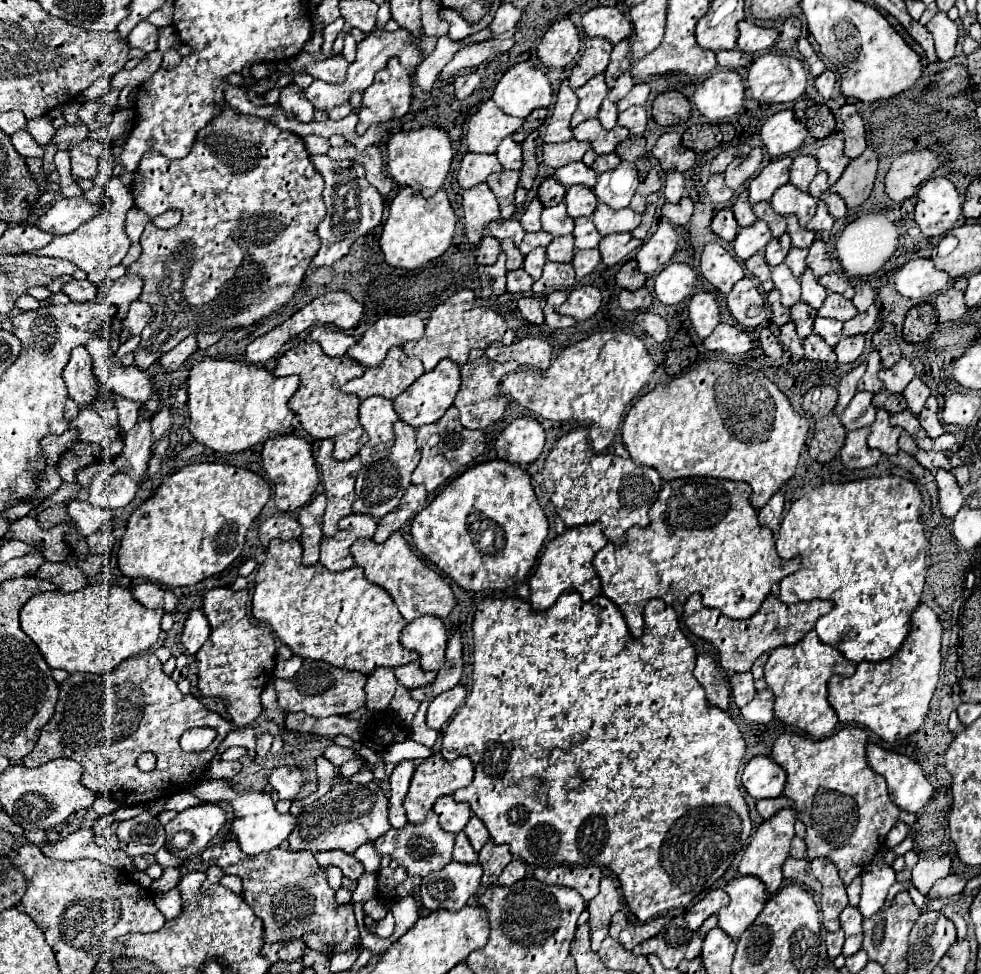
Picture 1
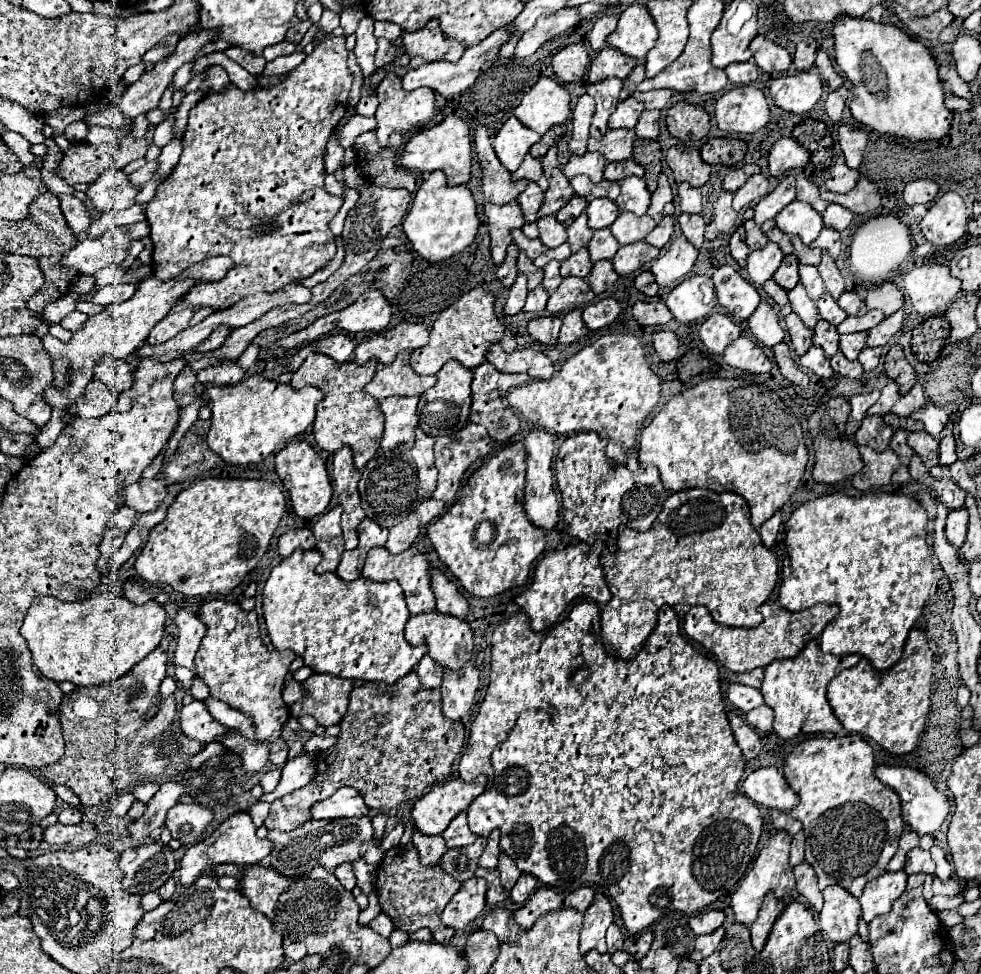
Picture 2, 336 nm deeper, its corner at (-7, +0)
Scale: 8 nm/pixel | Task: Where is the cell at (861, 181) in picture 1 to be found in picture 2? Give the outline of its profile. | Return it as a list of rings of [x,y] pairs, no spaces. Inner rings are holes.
[[[861,176],[859,182],[855,184],[855,188],[847,194],[835,194],[835,192],[821,190],[821,196],[827,202],[835,202],[835,204],[849,208],[853,214],[867,214],[881,206],[879,188],[865,176]]]

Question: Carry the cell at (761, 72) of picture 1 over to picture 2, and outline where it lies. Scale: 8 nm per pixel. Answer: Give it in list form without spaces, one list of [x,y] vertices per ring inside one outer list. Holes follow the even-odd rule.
[[[797,72],[793,76],[779,76],[771,80],[769,96],[775,106],[793,114],[809,112],[821,98],[823,84],[813,72]]]

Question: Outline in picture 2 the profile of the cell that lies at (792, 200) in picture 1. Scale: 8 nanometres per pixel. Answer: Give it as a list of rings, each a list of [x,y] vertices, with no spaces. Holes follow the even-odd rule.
[[[793,200],[791,204],[787,204],[775,216],[775,222],[777,222],[777,228],[783,230],[785,234],[801,236],[803,244],[811,244],[825,226],[821,216],[813,208],[799,200]]]

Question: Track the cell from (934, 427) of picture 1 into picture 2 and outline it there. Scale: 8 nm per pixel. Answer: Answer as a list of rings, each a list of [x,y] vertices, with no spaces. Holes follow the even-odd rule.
[[[947,422],[939,436],[939,464],[951,464],[957,460],[955,440],[953,440],[953,424]]]

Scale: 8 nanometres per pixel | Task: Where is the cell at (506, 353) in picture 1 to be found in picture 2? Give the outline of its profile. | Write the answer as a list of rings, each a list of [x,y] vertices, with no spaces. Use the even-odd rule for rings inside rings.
[[[491,344],[487,360],[495,364],[499,372],[527,372],[535,380],[549,380],[553,376],[551,360],[543,352],[531,348],[517,348],[509,354],[499,344]]]

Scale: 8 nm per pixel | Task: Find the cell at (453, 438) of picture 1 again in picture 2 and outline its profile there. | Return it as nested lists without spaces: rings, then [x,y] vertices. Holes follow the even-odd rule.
[[[467,422],[455,436],[439,436],[435,440],[435,468],[439,470],[439,484],[433,492],[433,498],[451,504],[457,498],[457,490],[469,466],[475,464],[479,458],[485,458],[489,452],[491,452],[491,438],[487,430],[473,422]]]

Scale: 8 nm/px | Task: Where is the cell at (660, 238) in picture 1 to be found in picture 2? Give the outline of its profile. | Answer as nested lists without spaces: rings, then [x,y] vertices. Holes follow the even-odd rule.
[[[677,236],[651,264],[651,272],[659,286],[669,286],[691,272],[695,258],[697,248],[685,236]]]

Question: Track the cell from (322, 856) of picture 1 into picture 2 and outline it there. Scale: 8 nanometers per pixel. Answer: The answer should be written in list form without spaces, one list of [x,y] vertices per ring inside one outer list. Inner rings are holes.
[[[341,864],[335,868],[335,876],[337,880],[343,884],[343,888],[347,890],[353,890],[355,888],[355,874],[353,874],[353,866],[351,864]]]

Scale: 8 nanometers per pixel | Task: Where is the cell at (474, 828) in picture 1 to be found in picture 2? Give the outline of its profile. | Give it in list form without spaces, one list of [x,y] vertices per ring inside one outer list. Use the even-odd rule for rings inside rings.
[[[493,830],[489,836],[487,836],[487,846],[479,858],[479,866],[481,868],[495,868],[497,866],[497,858],[499,858],[499,830]]]

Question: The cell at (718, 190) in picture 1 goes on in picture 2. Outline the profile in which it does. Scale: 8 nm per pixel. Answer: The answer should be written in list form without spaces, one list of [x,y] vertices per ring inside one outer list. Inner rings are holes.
[[[721,192],[719,200],[715,202],[715,210],[713,210],[713,222],[721,232],[731,232],[737,220],[737,212],[731,208],[731,192]]]

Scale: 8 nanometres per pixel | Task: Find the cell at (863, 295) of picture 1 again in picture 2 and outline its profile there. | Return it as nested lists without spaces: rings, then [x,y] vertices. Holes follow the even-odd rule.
[[[883,282],[875,290],[867,292],[865,304],[867,304],[867,308],[877,308],[877,310],[885,312],[885,316],[889,316],[889,314],[897,312],[899,308],[903,308],[903,294],[899,292],[899,288],[893,282]]]

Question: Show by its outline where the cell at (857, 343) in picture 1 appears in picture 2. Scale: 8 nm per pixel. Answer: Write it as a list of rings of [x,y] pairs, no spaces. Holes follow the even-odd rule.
[[[877,346],[877,348],[863,348],[861,350],[861,354],[859,354],[859,362],[861,362],[861,366],[865,368],[865,372],[871,372],[877,364],[879,364],[879,358],[881,358],[881,354],[883,354],[883,348],[881,346]]]

